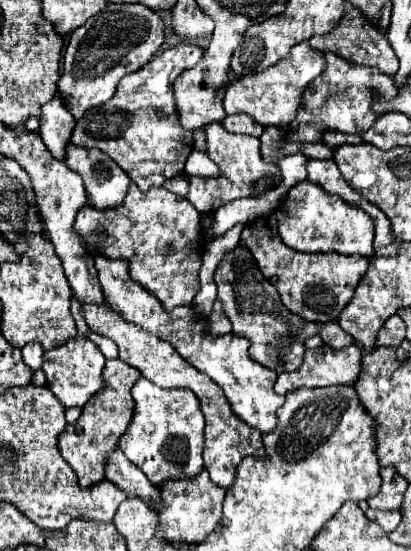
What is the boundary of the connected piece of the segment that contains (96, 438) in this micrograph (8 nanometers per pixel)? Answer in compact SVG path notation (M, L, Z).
M108 360L104 366L104 378L106 378L106 390L102 394L96 394L86 410L82 410L82 418L66 428L66 434L60 438L60 452L62 458L74 468L78 482L82 488L92 488L94 484L104 480L104 466L108 462L108 456L118 448L120 436L126 432L132 414L134 414L134 400L132 400L132 386L142 374L128 366L122 360Z

